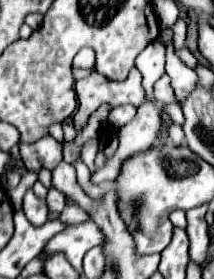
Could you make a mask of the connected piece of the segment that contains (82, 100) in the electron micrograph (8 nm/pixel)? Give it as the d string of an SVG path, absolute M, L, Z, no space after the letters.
M93 68L87 78L75 82L75 92L79 100L79 110L75 114L75 128L81 128L87 122L87 118L95 112L95 108L99 108L101 104L139 106L145 102L141 72L137 72L137 68L133 68L129 76L121 82L105 80L105 76L97 74Z

